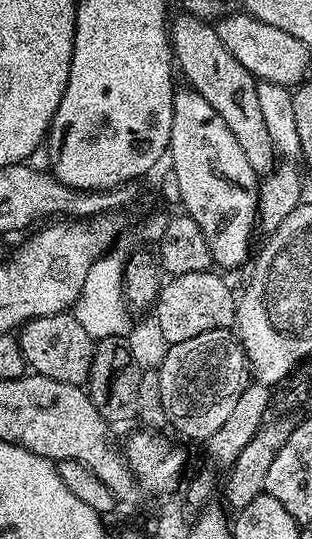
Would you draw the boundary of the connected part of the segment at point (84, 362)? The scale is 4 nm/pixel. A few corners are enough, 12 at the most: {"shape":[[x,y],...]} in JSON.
{"shape":[[72,312],[19,330],[21,360],[59,383],[88,382],[95,339]]}

